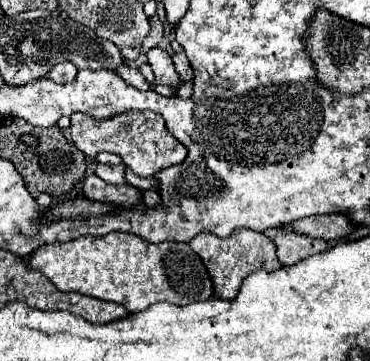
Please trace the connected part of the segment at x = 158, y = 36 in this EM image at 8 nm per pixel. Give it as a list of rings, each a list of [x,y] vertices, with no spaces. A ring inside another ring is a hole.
[[[159,16],[149,18],[149,24],[151,24],[151,32],[145,36],[145,40],[143,40],[143,44],[141,44],[141,52],[143,52],[143,54],[149,52],[151,48],[159,46],[159,42],[161,42],[163,36],[165,36],[165,32],[163,32],[163,24],[161,24]]]

